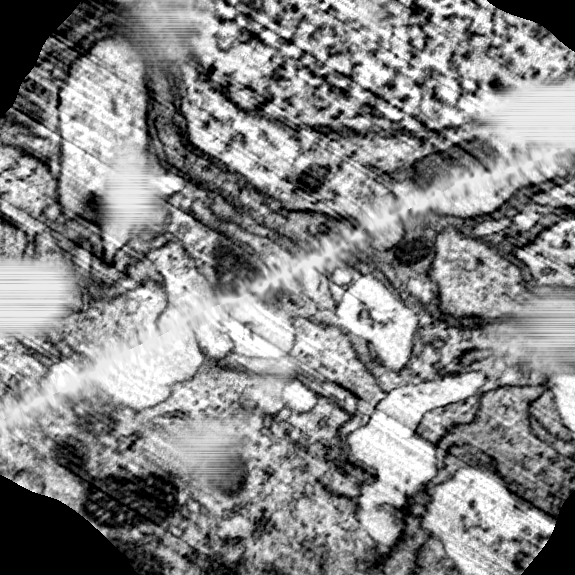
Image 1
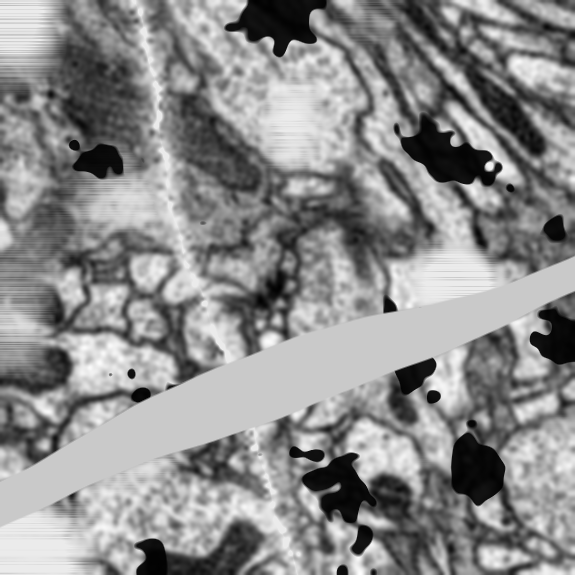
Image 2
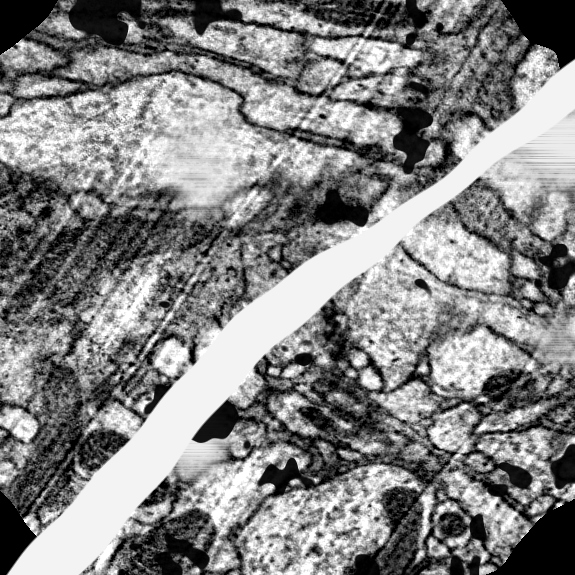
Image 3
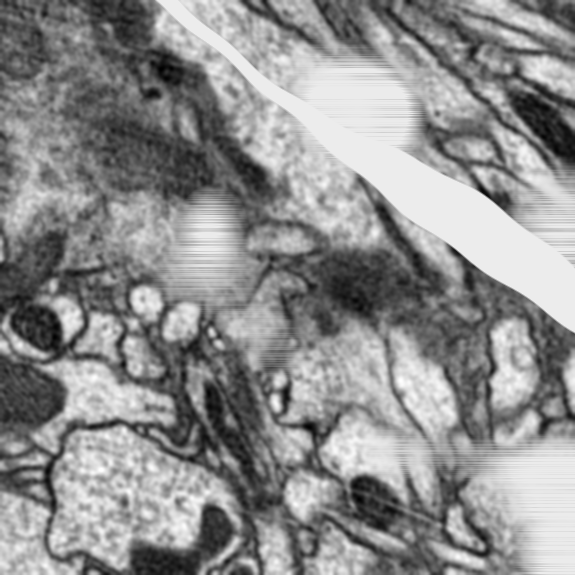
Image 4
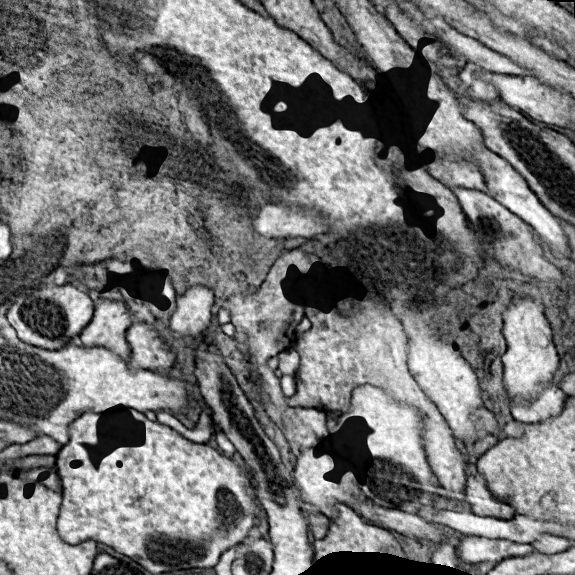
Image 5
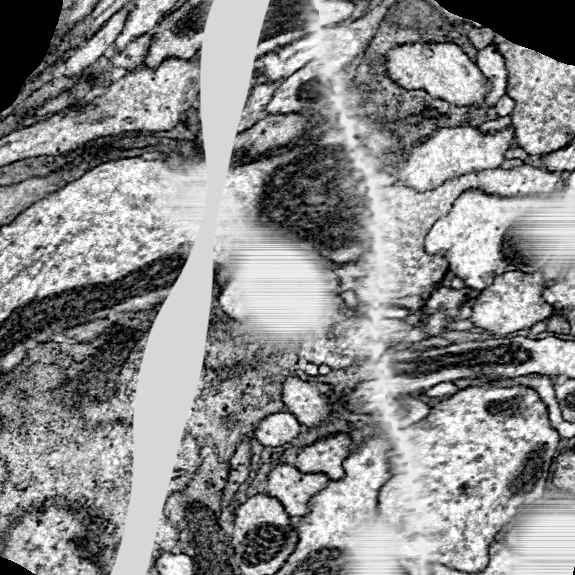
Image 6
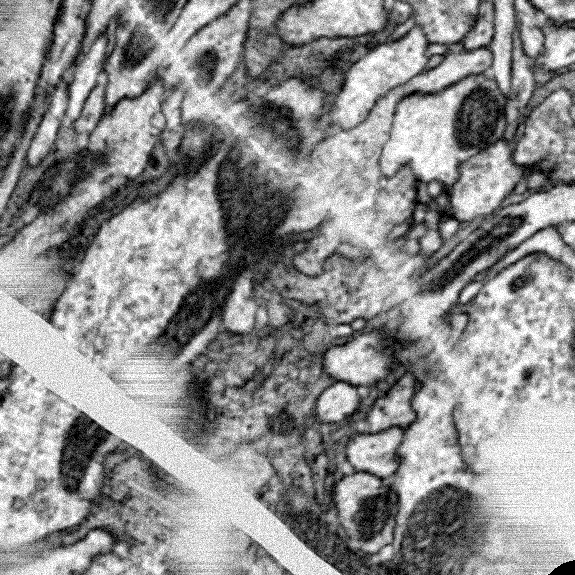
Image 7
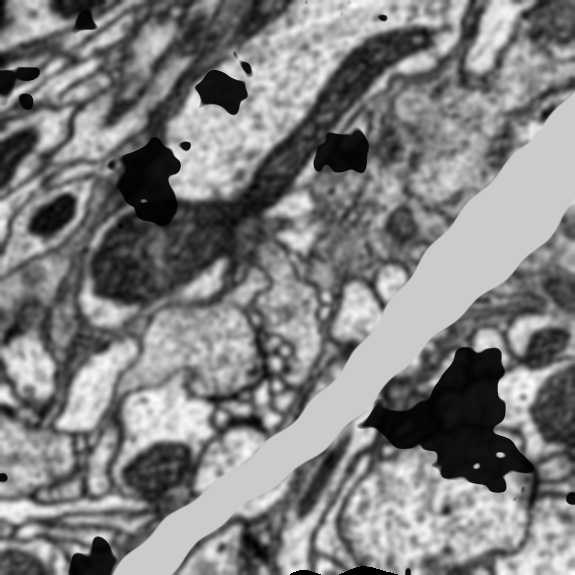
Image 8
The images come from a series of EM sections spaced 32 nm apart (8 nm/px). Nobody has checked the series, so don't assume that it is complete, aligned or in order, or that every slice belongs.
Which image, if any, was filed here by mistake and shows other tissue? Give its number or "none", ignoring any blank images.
1

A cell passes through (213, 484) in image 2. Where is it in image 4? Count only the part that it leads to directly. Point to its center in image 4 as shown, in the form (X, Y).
(156, 520)

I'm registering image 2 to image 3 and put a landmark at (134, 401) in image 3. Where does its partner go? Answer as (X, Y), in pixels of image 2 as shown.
(93, 285)

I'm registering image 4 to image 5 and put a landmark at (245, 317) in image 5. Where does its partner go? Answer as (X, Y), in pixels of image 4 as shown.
(234, 333)

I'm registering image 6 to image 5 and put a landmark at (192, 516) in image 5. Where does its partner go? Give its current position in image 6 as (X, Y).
(503, 443)

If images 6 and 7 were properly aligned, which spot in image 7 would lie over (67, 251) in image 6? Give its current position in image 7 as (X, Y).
(109, 326)

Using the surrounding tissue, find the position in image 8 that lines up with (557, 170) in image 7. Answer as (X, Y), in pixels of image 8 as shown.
(258, 561)

